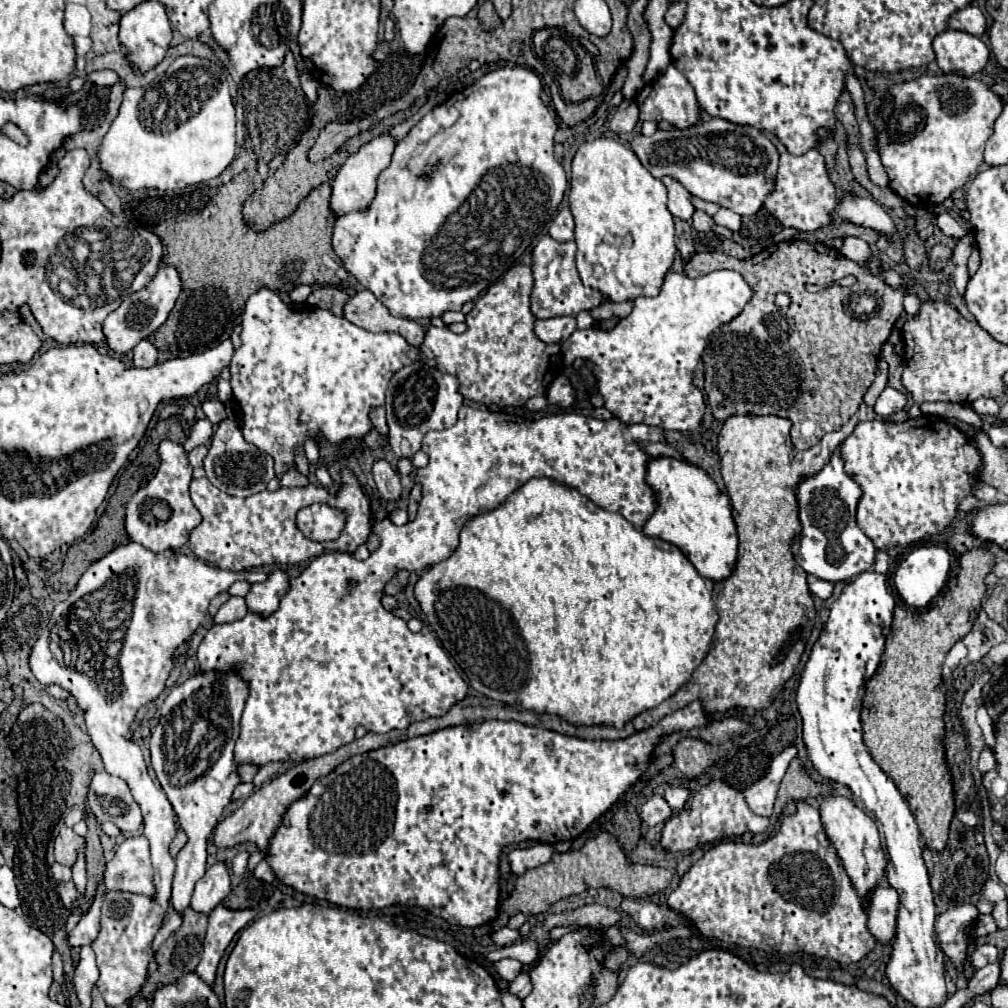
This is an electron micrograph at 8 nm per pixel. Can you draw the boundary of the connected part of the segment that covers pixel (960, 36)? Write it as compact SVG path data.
M948 29L934 39L936 63L944 73L968 73L982 71L990 59L988 47L974 35Z

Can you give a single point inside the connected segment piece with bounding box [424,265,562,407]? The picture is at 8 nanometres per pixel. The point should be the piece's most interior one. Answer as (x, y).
(498, 359)

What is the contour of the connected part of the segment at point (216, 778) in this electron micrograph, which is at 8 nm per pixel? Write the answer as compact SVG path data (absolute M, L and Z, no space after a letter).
M236 671L194 673L184 683L176 685L170 691L160 709L160 721L150 737L152 767L178 815L180 827L188 835L188 843L176 855L176 873L172 883L172 905L178 913L182 913L190 905L190 895L194 891L194 885L206 873L206 839L216 827L224 807L230 803L234 787L240 783L238 763L234 761L234 745L238 739L240 715L246 699L248 699L248 683L240 677L240 673Z

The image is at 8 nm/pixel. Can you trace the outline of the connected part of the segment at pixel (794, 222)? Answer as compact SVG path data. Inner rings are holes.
M810 149L802 157L782 153L774 189L766 197L764 209L772 217L776 217L784 227L794 227L798 231L814 231L830 223L830 212L838 205L838 195L834 193L838 193L836 185L830 181L824 167L824 157L816 149ZM810 193L824 193L824 195L816 197L814 203L810 205ZM810 207L816 207L816 209L810 211Z

